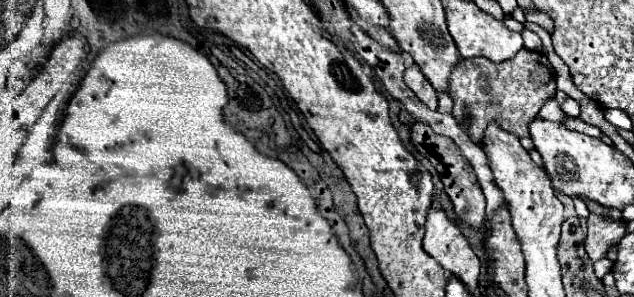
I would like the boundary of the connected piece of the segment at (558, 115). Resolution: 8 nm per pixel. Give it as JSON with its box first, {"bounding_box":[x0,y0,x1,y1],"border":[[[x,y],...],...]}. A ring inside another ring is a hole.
{"bounding_box":[538,95,570,123],"border":[[[552,95],[552,99],[548,99],[548,103],[540,109],[538,117],[540,117],[540,119],[546,119],[546,121],[560,121],[560,123],[570,119],[570,115],[566,115],[566,113],[562,111],[562,105],[556,101],[554,95]]]}

